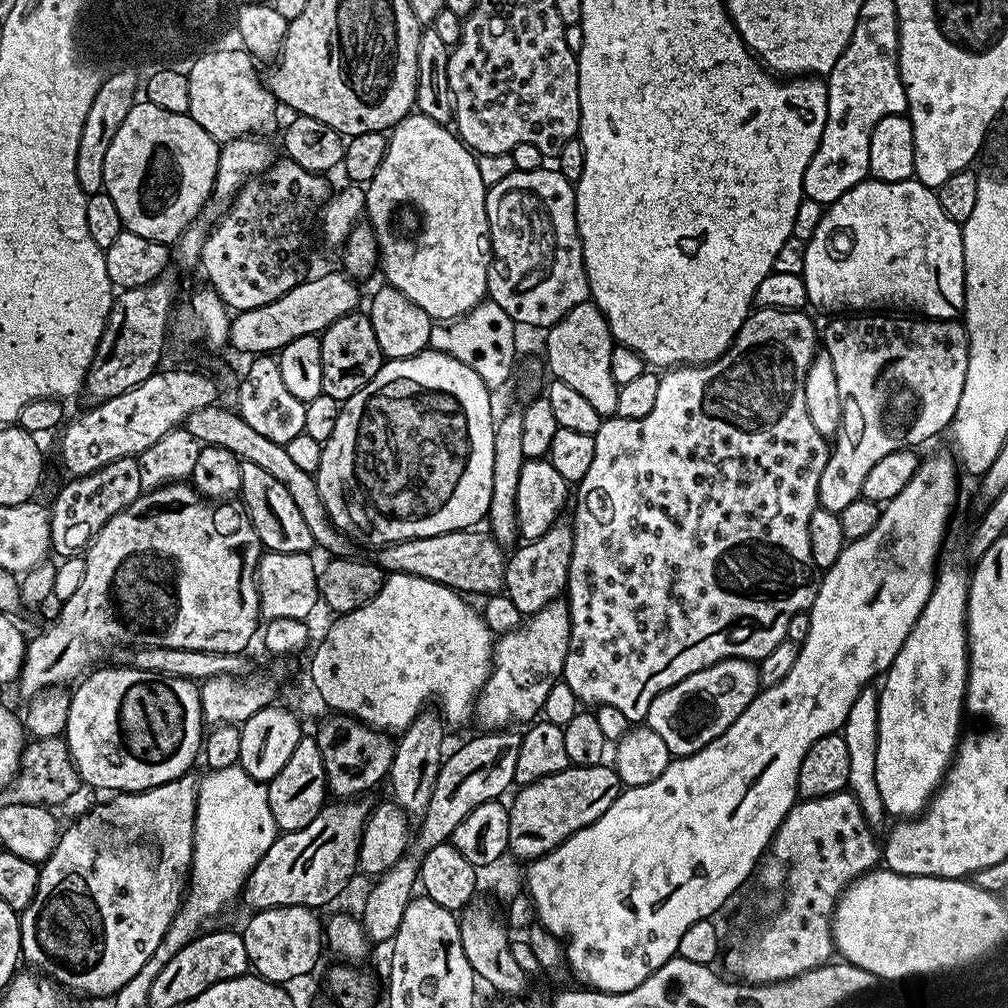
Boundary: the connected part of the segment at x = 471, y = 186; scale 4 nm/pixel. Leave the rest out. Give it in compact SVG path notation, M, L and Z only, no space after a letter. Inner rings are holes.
M418 110L413 111L406 118L402 118L387 133L384 145L384 157L374 174L374 178L369 180L364 194L364 211L366 213L366 223L372 227L372 232L376 236L376 248L380 251L378 261L379 271L384 271L387 287L402 290L414 306L422 306L426 314L433 322L447 322L456 320L459 316L465 316L474 306L478 306L488 296L488 268L492 264L492 243L490 242L490 226L488 225L488 215L486 214L486 198L488 188L482 182L481 171L478 170L477 153L464 145L459 136L451 127L434 122L434 118L426 118Z

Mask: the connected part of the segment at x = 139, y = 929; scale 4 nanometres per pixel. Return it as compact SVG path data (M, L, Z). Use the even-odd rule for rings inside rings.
M187 774L178 777L177 780L166 782L162 786L148 788L144 792L121 792L108 798L112 800L106 801L105 804L98 805L89 816L82 817L77 824L72 824L69 828L65 827L61 831L56 849L52 851L48 860L39 865L40 877L38 878L38 886L34 890L34 898L23 912L19 913L20 955L23 963L29 969L35 970L39 975L55 982L61 989L67 990L69 988L70 991L77 992L80 996L108 996L107 998L115 997L116 992L122 990L122 986L126 986L126 982L130 982L130 978L134 978L134 974L138 974L138 970L142 970L143 964L150 959L150 954L154 954L158 942L162 942L170 922L180 911L182 897L186 892L185 877L189 875L192 866L197 787L197 777ZM120 828L129 828L136 840L127 844L124 841L124 832Z

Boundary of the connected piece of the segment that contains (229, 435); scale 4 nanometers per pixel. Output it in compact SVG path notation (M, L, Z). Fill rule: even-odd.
M215 403L200 410L194 410L186 421L186 427L190 434L200 441L201 445L230 450L230 454L234 454L241 462L254 462L254 466L259 466L261 470L266 470L266 474L278 478L278 482L282 482L282 486L286 486L290 498L294 498L294 502L298 505L302 519L306 522L307 528L310 529L313 545L317 549L325 548L329 552L327 554L329 557L347 557L349 555L349 537L339 532L326 514L326 506L322 506L322 498L318 494L315 475L295 465L290 459L290 454L286 454L283 444L270 442L270 438L265 438L263 434L255 432L242 419L239 412L231 407L228 407L229 409L220 407L219 403Z

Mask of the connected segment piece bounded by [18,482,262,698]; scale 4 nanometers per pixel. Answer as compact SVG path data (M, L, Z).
M188 482L145 491L98 530L83 553L86 574L78 590L59 605L56 621L27 641L18 677L21 694L31 698L45 688L79 681L93 667L91 654L84 652L91 644L243 653L262 620L256 589L256 564L261 555L260 539L243 507L235 508L232 502L213 506Z

